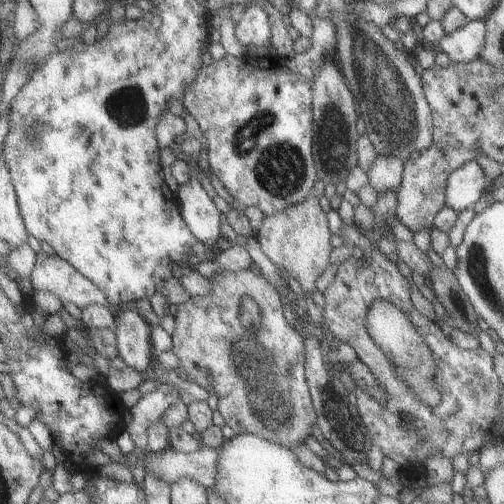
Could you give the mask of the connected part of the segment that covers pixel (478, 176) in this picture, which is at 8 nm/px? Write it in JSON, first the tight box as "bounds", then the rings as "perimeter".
{"bounds":[444,160,488,210],"perimeter":[[[475,160],[465,161],[455,169],[444,184],[444,206],[460,210],[472,207],[488,184]]]}

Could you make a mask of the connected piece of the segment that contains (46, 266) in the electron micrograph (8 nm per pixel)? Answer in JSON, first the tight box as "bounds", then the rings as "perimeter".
{"bounds":[26,251,108,309],"perimeter":[[[39,251],[26,283],[30,289],[51,292],[61,305],[71,302],[80,309],[88,304],[101,304],[108,308],[103,291],[57,255]]]}

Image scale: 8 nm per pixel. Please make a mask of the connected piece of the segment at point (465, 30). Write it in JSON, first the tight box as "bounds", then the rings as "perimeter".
{"bounds":[436,19,485,63],"perimeter":[[[482,19],[467,21],[436,42],[437,50],[447,54],[450,62],[466,63],[477,59],[484,45],[485,29]]]}

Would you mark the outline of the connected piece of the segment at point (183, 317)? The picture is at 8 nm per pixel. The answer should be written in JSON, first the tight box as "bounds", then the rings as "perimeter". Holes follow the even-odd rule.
{"bounds":[170,269,316,448],"perimeter":[[[245,269],[238,271],[221,270],[217,271],[210,280],[210,291],[203,296],[194,296],[190,300],[183,304],[178,304],[176,314],[174,316],[173,332],[170,334],[172,340],[172,352],[178,358],[179,366],[175,369],[177,376],[181,380],[188,383],[195,383],[200,387],[212,386],[214,388],[214,394],[217,397],[217,410],[224,420],[224,424],[227,424],[233,430],[235,435],[243,433],[249,433],[259,438],[283,445],[289,448],[290,446],[297,446],[304,444],[305,438],[311,435],[311,428],[316,422],[316,416],[312,407],[312,402],[309,396],[308,386],[304,377],[304,348],[303,348],[303,335],[293,330],[293,327],[289,325],[283,315],[281,314],[281,300],[277,291],[259,274],[255,269]],[[243,297],[249,297],[255,301],[257,307],[261,312],[261,327],[257,327],[252,331],[248,331],[238,319],[240,311],[240,302]]]}

